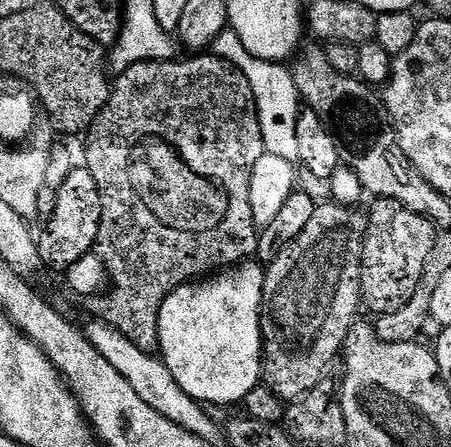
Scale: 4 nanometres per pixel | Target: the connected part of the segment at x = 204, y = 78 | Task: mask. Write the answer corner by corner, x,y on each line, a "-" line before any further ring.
192,54
188,57
189,60
144,60
141,64
130,66
125,72
119,73
111,85
106,106
86,133
88,145
84,148
83,163
94,176
94,183
98,186
98,194
102,198
102,218
94,252
105,264
107,279
110,281
110,289
112,288
112,292
105,291
91,301
91,315
119,330
143,352
155,353
159,349
160,311
164,299
175,288
199,281
209,274
227,270
257,255
258,229
250,210
250,174
254,170
254,162
258,162
258,158
262,158
265,151
254,90
247,78
229,60
223,60
215,54

